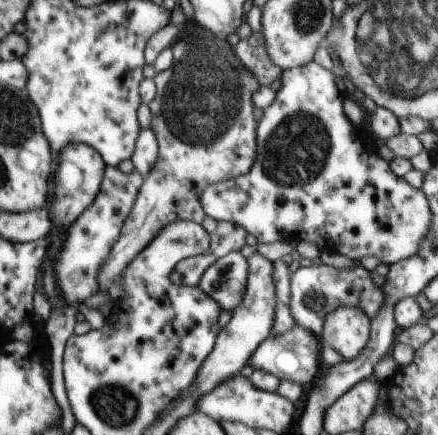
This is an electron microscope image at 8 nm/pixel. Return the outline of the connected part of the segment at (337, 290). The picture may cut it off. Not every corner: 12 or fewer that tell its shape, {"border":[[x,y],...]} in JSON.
{"border":[[324,263],[290,275],[290,312],[320,338],[340,306],[376,318],[384,290],[355,263]]}

